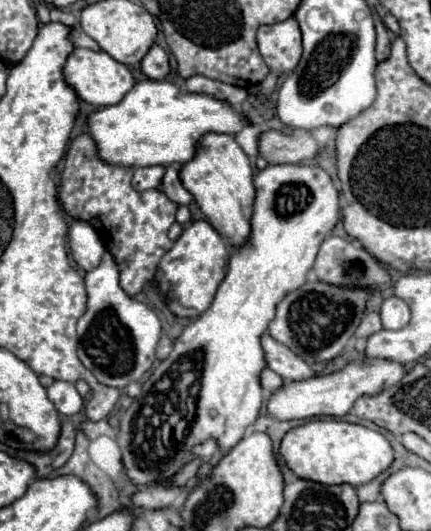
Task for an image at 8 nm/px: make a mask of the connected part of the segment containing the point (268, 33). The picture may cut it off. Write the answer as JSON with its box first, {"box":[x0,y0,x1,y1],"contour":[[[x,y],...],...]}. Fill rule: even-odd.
{"box":[256,18,302,100],"contour":[[[288,18],[288,20],[284,20],[284,22],[270,24],[270,26],[268,26],[268,24],[266,24],[266,26],[260,26],[256,38],[258,38],[258,50],[260,50],[264,62],[266,62],[268,68],[270,68],[270,74],[260,82],[262,90],[258,92],[258,96],[264,100],[264,98],[268,98],[268,94],[274,90],[278,78],[280,78],[282,74],[292,72],[292,70],[298,66],[300,56],[302,56],[302,38],[300,38],[300,28],[298,28],[296,18]]]}

